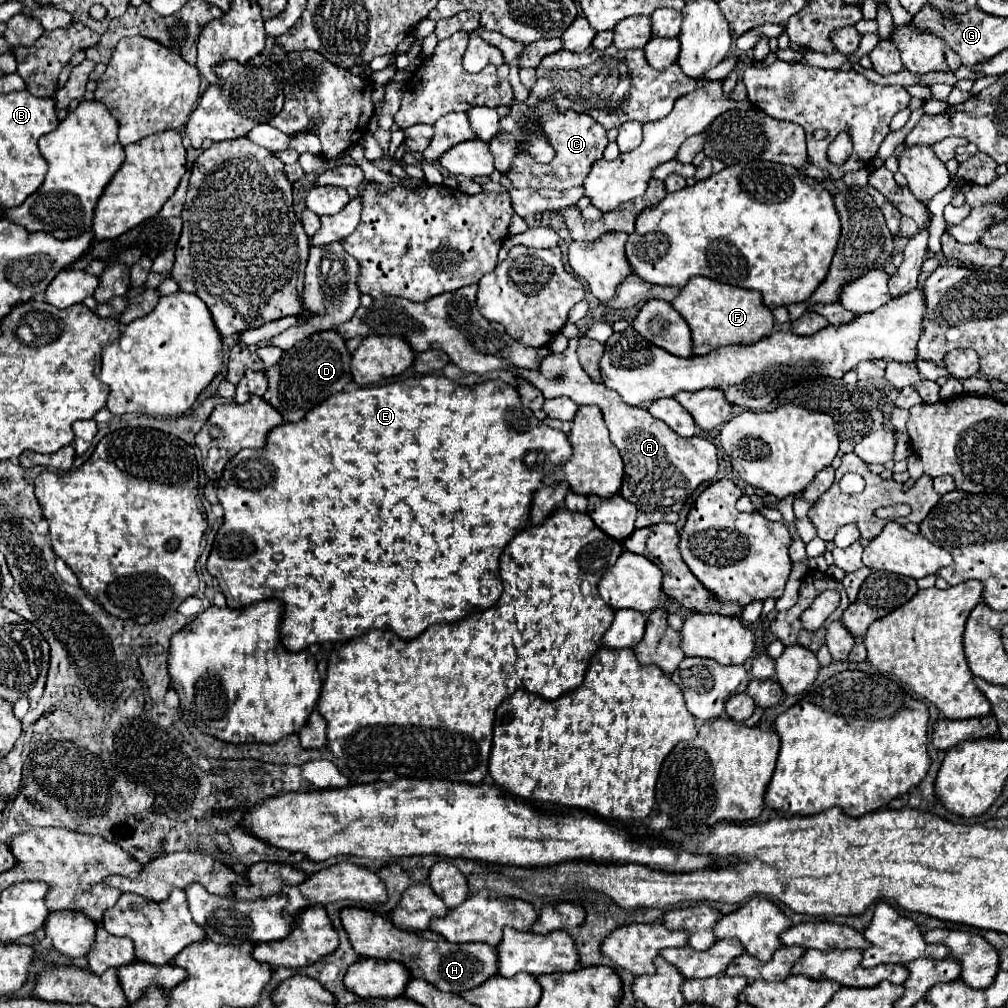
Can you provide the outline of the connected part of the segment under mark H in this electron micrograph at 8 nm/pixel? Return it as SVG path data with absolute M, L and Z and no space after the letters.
M344 908L340 912L344 930L362 958L376 960L396 960L404 964L414 978L422 978L444 992L462 994L474 986L484 984L488 978L498 974L498 950L488 944L452 944L442 936L436 940L426 940L416 932L398 930L388 918L372 914L364 908Z

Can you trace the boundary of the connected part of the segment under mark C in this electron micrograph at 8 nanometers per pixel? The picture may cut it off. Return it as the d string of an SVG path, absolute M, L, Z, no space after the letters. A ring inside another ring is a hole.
M550 106L542 112L540 124L542 124L544 138L550 142L556 156L550 164L538 164L530 158L530 154L526 154L524 142L518 140L518 144L516 144L518 156L514 158L514 162L508 170L508 178L510 178L512 186L514 188L550 188L550 190L568 190L572 186L582 186L586 174L590 172L590 166L598 158L602 158L604 148L608 146L606 130L588 114L574 112L574 110L562 112L556 106Z

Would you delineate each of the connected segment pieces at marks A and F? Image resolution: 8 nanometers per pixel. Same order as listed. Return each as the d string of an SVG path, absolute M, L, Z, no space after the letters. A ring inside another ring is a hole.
M572 338L562 354L548 354L538 370L530 372L530 370L514 368L512 372L534 384L544 394L544 398L568 396L580 406L582 404L598 406L610 430L610 440L620 450L620 456L624 460L622 496L628 502L632 502L640 512L646 514L678 512L702 482L714 480L718 470L716 446L710 440L698 436L680 438L662 420L654 418L646 408L630 406L622 402L618 392L606 388L604 384L592 382L578 362L576 348L578 348L578 338Z
M696 276L688 280L688 284L680 290L680 294L672 300L672 306L682 314L692 330L694 354L702 356L714 348L728 344L750 344L760 340L772 332L774 316L770 308L762 304L762 294L730 284L722 284L716 280L708 280L704 276Z

